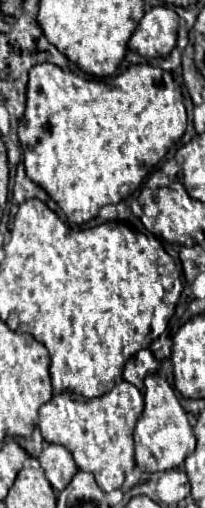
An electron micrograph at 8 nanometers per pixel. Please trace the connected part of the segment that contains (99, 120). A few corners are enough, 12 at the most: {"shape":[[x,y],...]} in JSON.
{"shape":[[141,63],[29,71],[27,177],[69,223],[129,197],[185,133]]}

